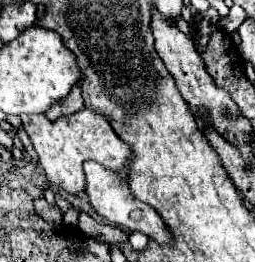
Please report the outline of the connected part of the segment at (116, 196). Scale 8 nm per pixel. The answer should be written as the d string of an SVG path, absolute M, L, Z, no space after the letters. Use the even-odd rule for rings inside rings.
M85 161L83 163L83 171L87 177L87 185L85 185L85 193L89 197L89 203L93 205L93 209L105 217L111 225L117 227L125 227L127 231L143 231L149 237L155 237L157 243L169 243L171 241L171 233L167 229L167 225L163 223L163 219L155 213L153 207L149 207L147 203L139 201L133 197L133 193L127 187L127 179L123 173L117 171L109 171L103 165L95 163L95 161Z

